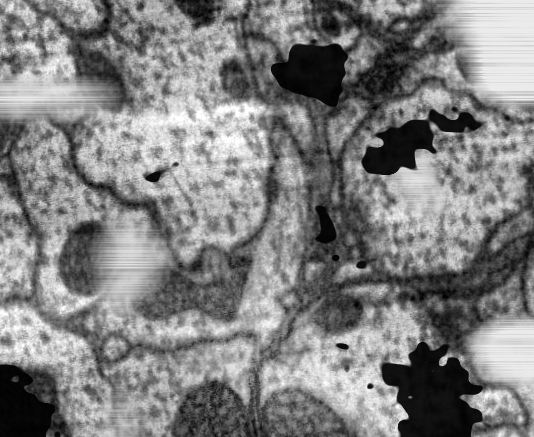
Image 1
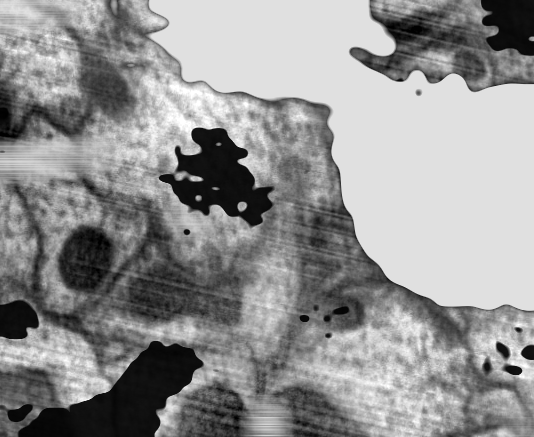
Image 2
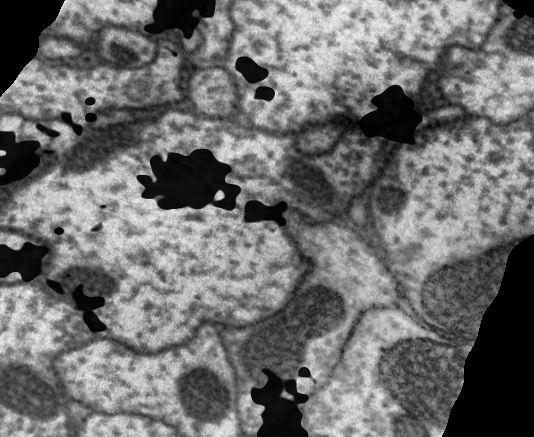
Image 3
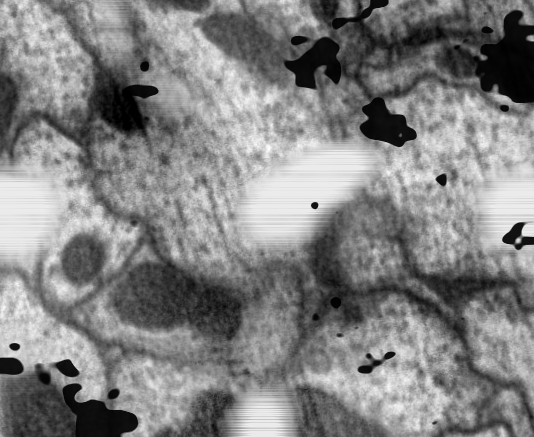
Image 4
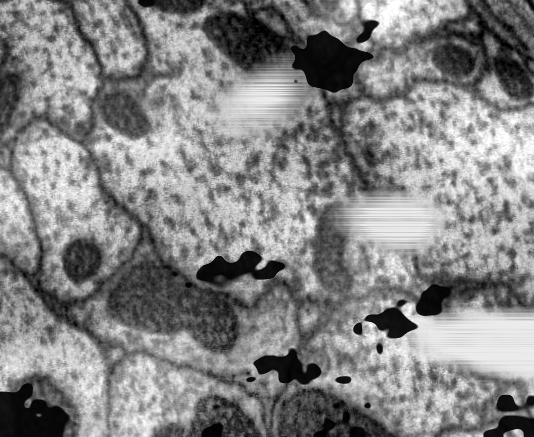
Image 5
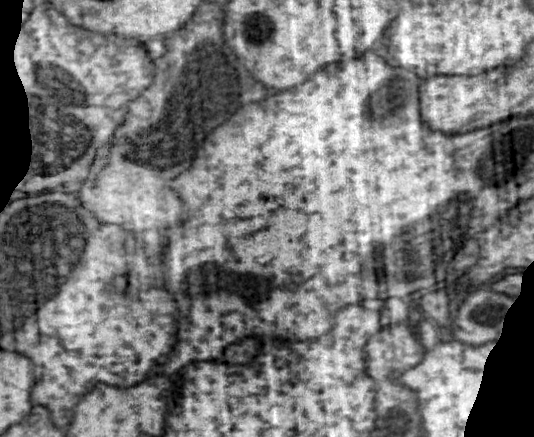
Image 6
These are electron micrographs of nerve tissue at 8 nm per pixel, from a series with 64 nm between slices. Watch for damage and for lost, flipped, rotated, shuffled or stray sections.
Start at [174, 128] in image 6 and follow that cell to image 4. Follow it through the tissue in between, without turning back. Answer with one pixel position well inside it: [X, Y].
[151, 308]

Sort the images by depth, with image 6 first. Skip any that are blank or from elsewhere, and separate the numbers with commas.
6, 5, 4, 3, 2, 1

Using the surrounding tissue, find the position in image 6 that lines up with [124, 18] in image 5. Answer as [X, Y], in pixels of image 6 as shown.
[488, 109]

